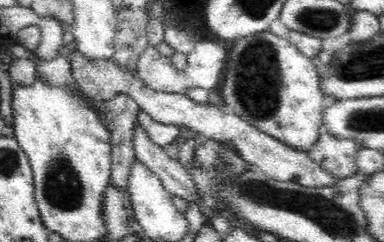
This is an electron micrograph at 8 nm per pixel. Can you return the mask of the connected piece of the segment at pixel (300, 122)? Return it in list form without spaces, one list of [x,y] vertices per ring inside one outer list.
[[[265,31],[238,40],[225,62],[226,76],[222,98],[226,111],[232,111],[260,132],[304,152],[310,152],[320,136],[326,108],[317,62],[302,54],[292,42]]]

